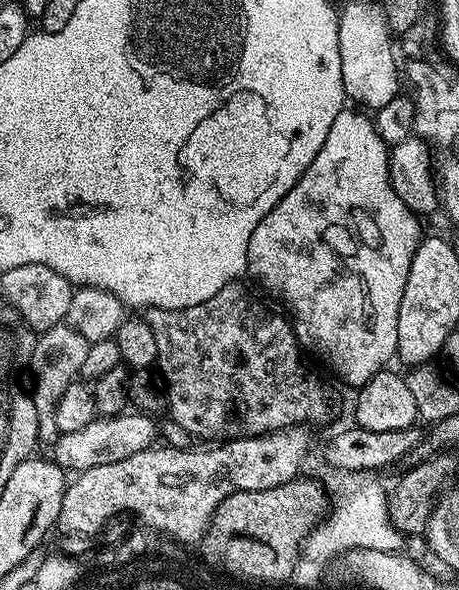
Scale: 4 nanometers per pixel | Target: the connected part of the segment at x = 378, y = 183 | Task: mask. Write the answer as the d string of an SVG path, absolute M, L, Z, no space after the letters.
M344 108L340 116L336 116L336 121L328 132L328 137L324 139L324 148L316 152L316 160L308 164L308 168L296 180L296 184L256 224L256 232L252 232L252 240L248 240L248 256L246 257L246 274L254 277L264 289L270 294L275 294L284 305L290 309L288 313L289 321L294 328L294 335L298 337L298 345L303 351L311 350L314 354L326 358L326 362L353 388L361 388L365 382L372 380L380 371L387 369L395 361L398 352L398 333L396 324L398 323L398 309L400 300L404 296L404 284L408 284L408 268L412 268L412 256L416 252L418 245L422 242L424 231L420 223L419 215L408 208L404 200L392 188L390 183L390 150L388 143L383 140L378 131L375 119L369 113L358 108Z

